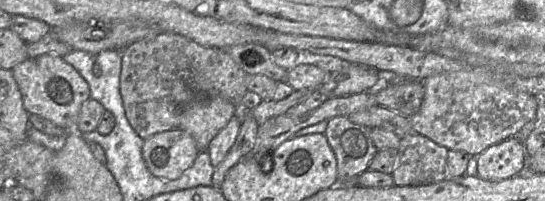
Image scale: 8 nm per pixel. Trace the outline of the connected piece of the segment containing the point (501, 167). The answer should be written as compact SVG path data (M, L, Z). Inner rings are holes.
M510 137L477 156L477 175L487 181L505 180L523 173L526 161L524 141Z

